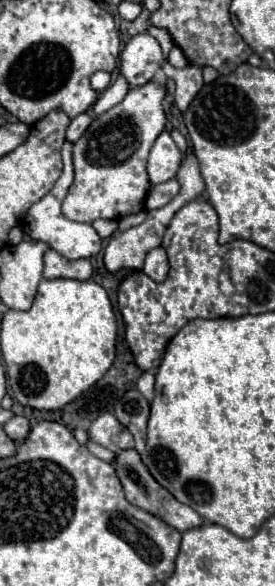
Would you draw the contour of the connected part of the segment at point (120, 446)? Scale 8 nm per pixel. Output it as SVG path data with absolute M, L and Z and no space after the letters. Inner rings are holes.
M110 412L100 414L92 422L88 434L90 434L92 442L96 442L96 444L100 444L100 446L104 446L112 452L120 452L120 450L126 450L126 448L134 446L134 438L126 432L124 426L120 426L118 418Z

